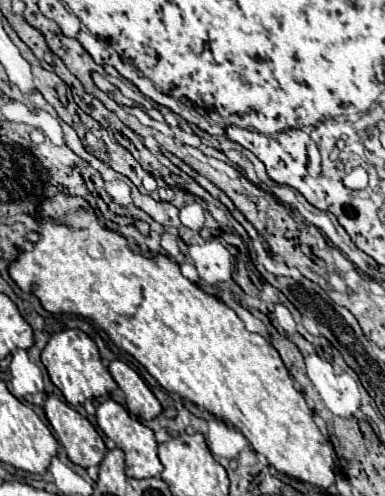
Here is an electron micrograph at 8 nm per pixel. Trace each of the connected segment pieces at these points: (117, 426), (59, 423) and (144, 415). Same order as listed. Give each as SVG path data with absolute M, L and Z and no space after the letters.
M112 399L104 401L96 409L96 421L98 421L98 427L104 431L104 435L108 439L112 439L118 449L124 451L124 455L126 455L126 475L128 477L150 479L150 477L158 477L162 473L162 463L160 463L158 455L156 455L158 443L154 439L152 429L148 429L142 421L130 417L130 413L120 403L116 403Z
M48 395L44 413L72 463L88 469L102 461L106 445L86 417L56 395Z
M112 361L108 365L110 375L118 383L118 387L126 395L126 409L136 415L142 421L152 421L162 413L162 405L154 397L154 393L146 387L146 383L140 379L136 371L132 371L122 361Z

